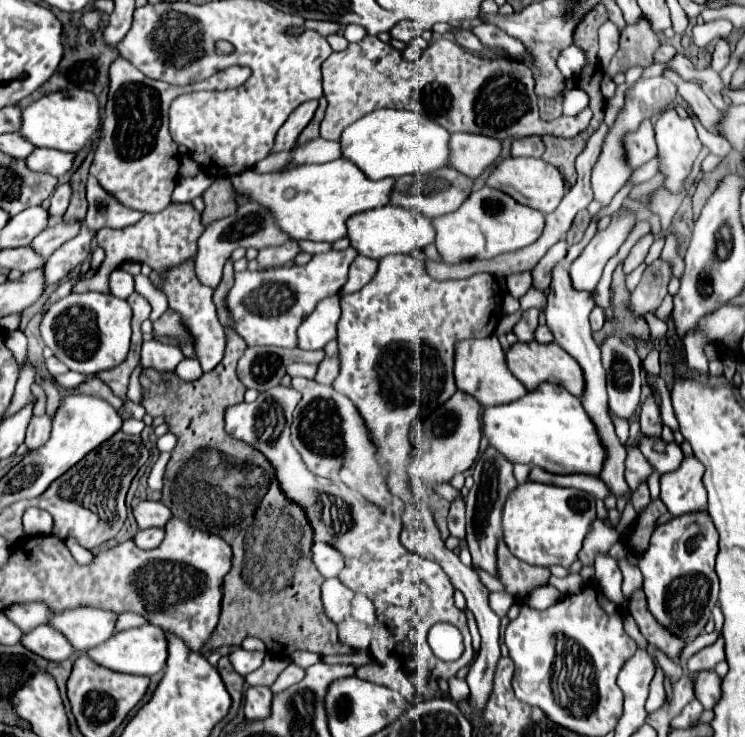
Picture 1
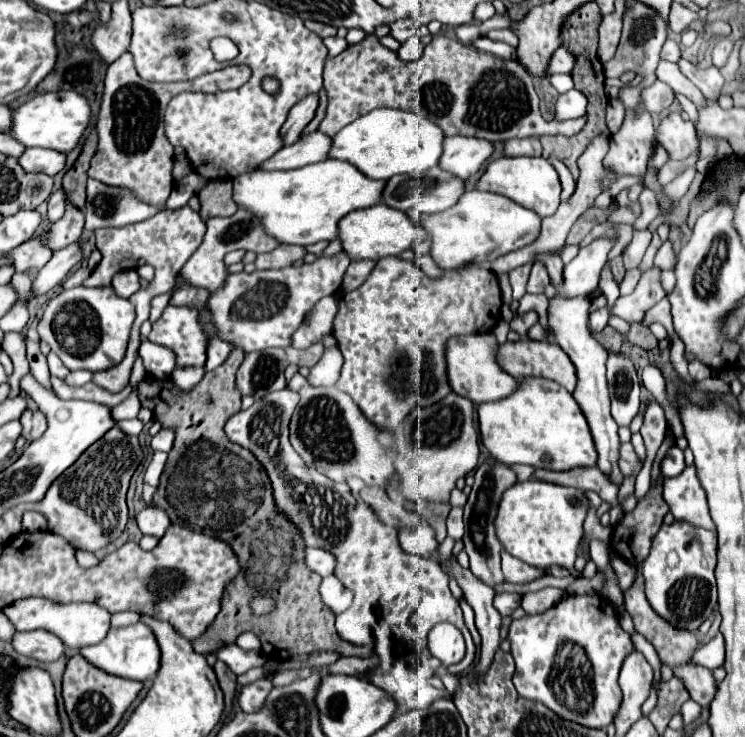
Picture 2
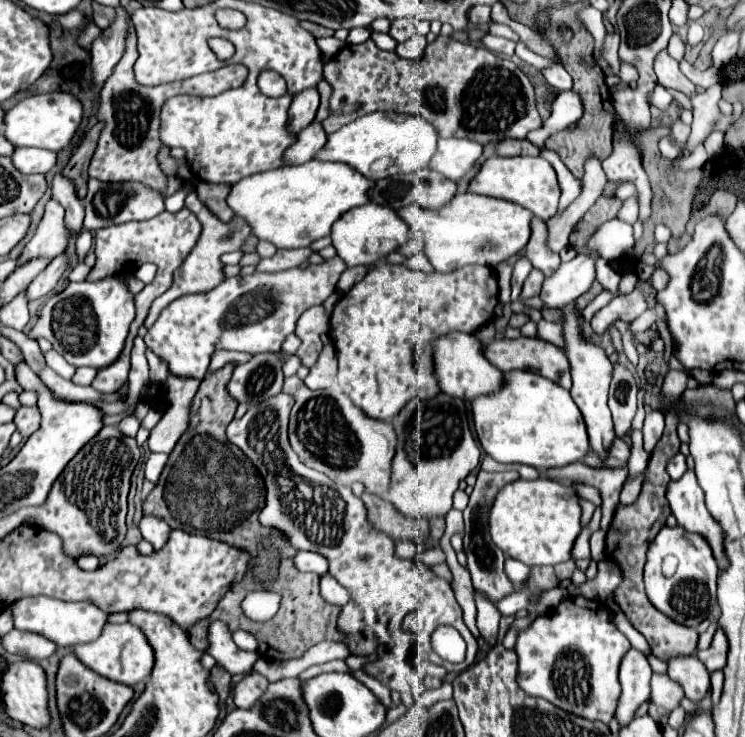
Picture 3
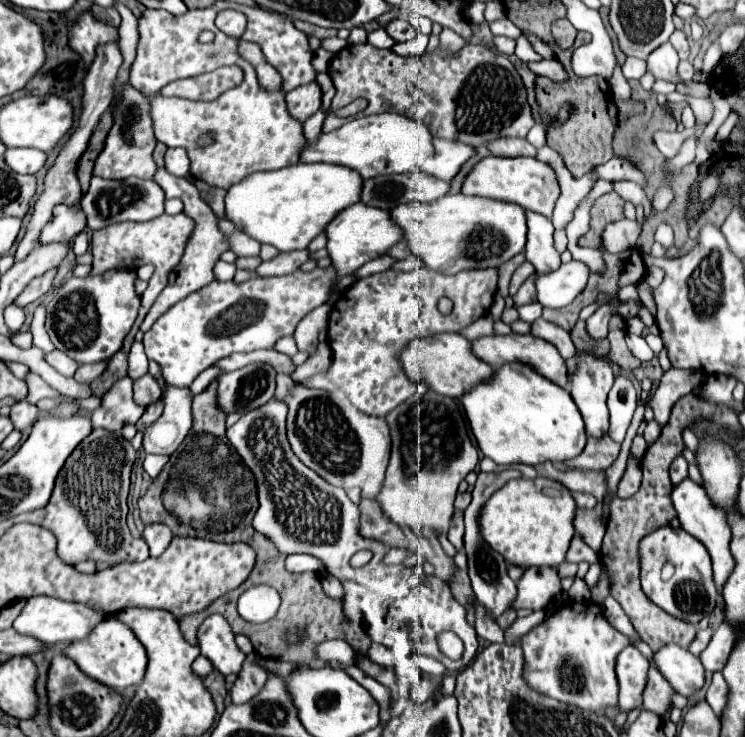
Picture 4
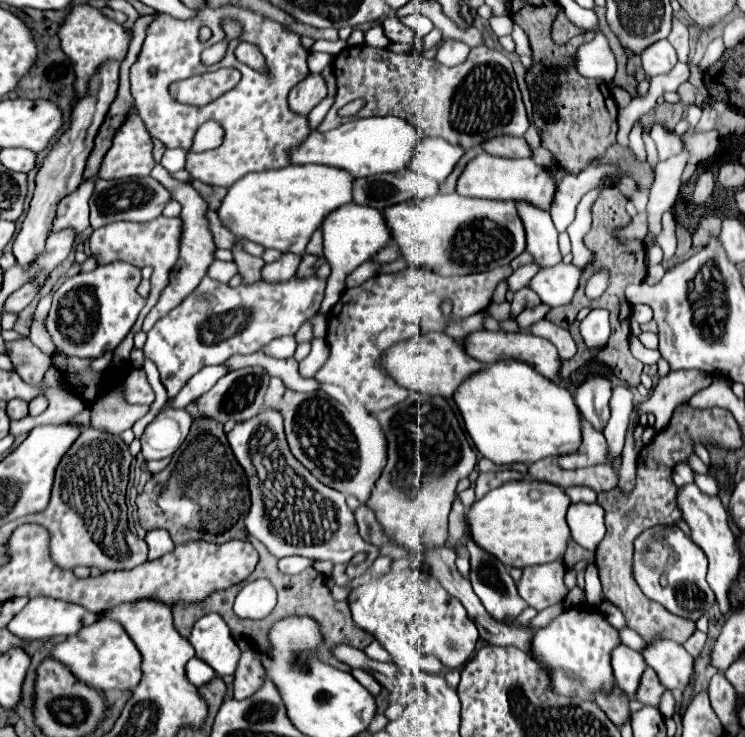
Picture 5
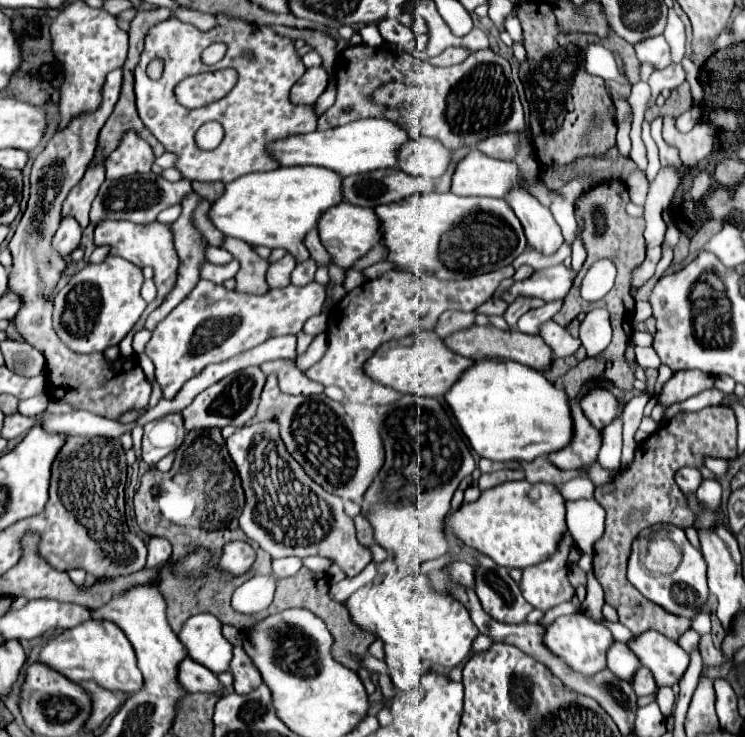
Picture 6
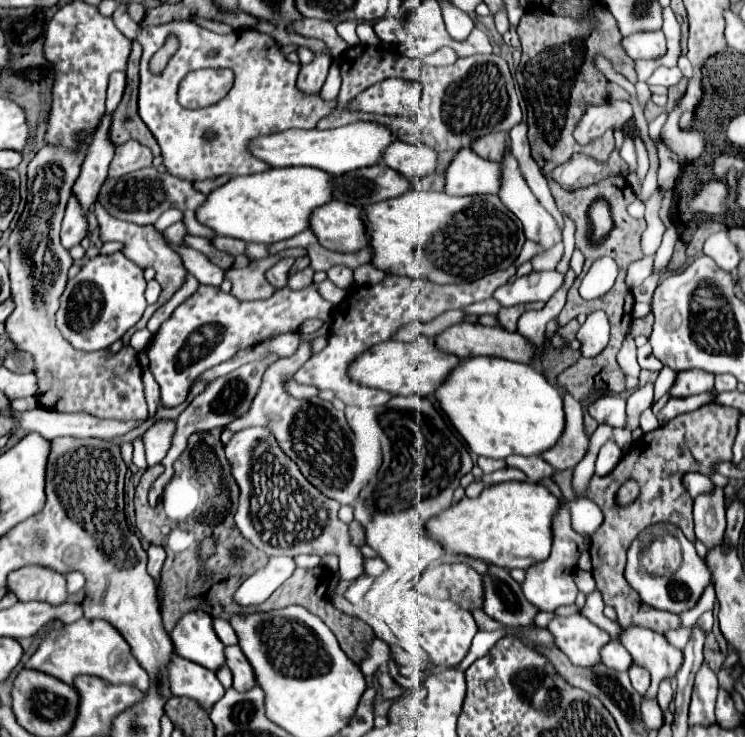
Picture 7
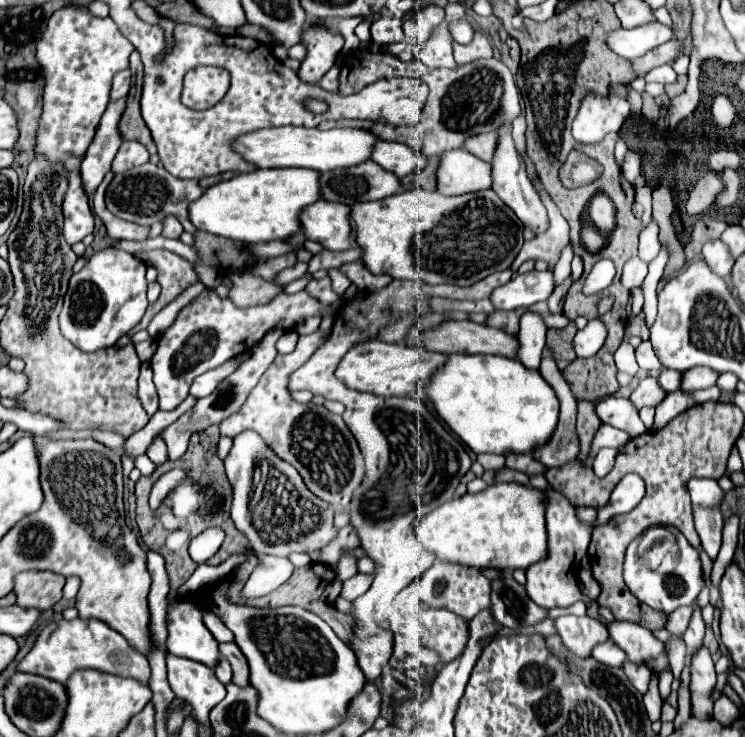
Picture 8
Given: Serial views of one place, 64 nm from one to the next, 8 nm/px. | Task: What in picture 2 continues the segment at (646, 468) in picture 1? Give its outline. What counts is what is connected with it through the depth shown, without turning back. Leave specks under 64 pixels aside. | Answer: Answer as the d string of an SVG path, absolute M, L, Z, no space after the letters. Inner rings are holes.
M630 442L620 446L620 470L622 470L622 474L626 478L628 476L636 476L642 470L642 460L638 458L638 454L634 452Z

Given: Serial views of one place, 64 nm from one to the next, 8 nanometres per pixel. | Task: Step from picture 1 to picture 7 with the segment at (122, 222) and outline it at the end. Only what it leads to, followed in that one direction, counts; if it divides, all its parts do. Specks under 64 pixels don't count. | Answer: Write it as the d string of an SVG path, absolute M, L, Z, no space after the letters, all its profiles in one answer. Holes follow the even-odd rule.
M154 166L138 170L138 172L130 172L122 178L108 178L104 182L104 186L100 188L98 194L98 202L104 206L104 210L120 220L126 222L134 222L134 224L154 224L158 220L158 216L168 210L168 208L180 208L186 212L186 226L188 232L192 236L202 236L208 240L214 240L214 230L206 228L204 224L198 224L196 220L196 210L206 202L206 196L198 190L194 190L190 180L180 180L174 178L172 174L160 174Z

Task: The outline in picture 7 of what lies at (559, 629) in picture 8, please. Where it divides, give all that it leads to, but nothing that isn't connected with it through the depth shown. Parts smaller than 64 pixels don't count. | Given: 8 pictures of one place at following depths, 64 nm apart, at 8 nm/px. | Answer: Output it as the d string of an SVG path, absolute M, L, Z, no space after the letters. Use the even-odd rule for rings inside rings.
M582 614L556 616L550 620L548 630L554 636L554 644L580 668L594 668L600 664L600 650L610 642L610 634Z

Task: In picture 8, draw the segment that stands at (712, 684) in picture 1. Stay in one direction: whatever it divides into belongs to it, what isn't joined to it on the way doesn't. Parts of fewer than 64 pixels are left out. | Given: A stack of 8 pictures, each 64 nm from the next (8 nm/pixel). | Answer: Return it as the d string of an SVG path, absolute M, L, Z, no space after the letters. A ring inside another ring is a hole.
M612 622L610 640L614 640L634 664L646 664L656 676L670 670L670 660L664 642L660 642L650 630L634 622Z

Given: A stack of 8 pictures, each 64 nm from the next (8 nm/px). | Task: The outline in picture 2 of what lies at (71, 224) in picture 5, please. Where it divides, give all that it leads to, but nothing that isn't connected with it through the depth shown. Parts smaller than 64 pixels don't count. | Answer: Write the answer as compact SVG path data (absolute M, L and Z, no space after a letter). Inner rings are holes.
M56 190L48 200L48 214L46 216L48 216L50 222L56 222L64 216L64 212L66 212L66 208L60 206L60 190ZM32 238L32 240L24 242L22 246L14 248L6 256L12 260L12 266L16 268L16 272L30 272L30 268L34 268L34 272L38 272L50 260L52 252L48 248L44 248L38 238Z

